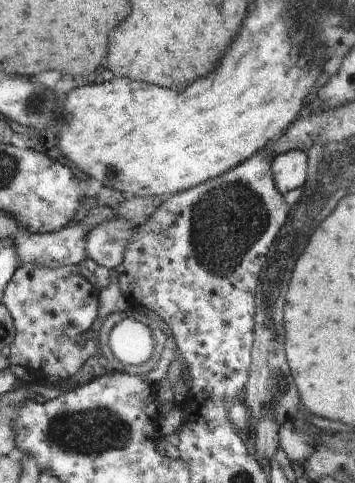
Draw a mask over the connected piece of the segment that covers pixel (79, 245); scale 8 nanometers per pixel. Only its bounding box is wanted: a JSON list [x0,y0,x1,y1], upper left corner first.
[20,208,117,269]

